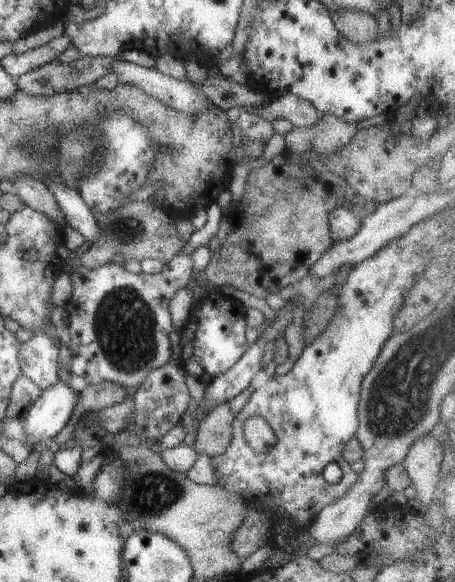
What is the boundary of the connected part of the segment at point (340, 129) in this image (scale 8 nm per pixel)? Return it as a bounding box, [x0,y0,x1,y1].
[286,113,358,153]

